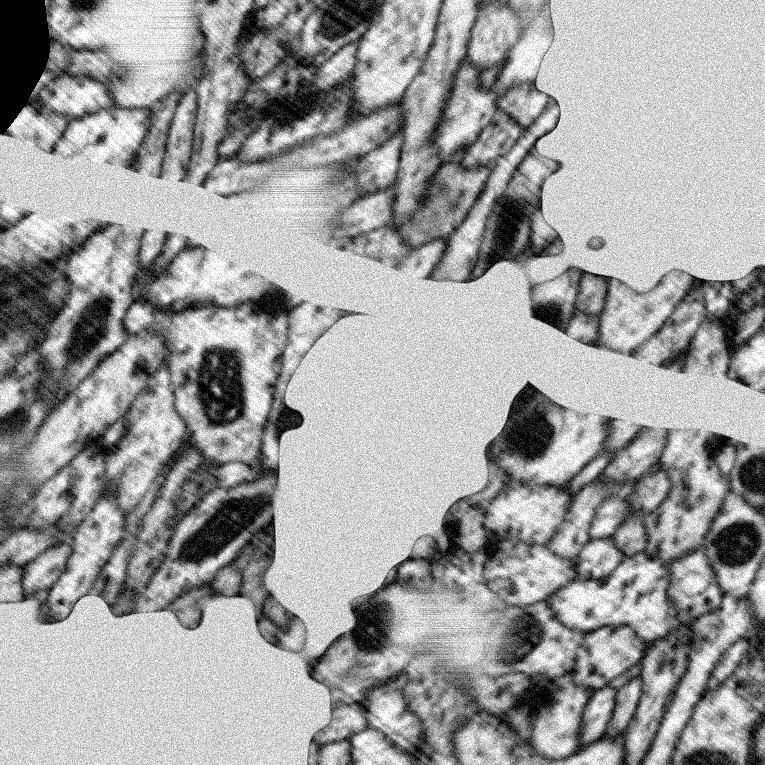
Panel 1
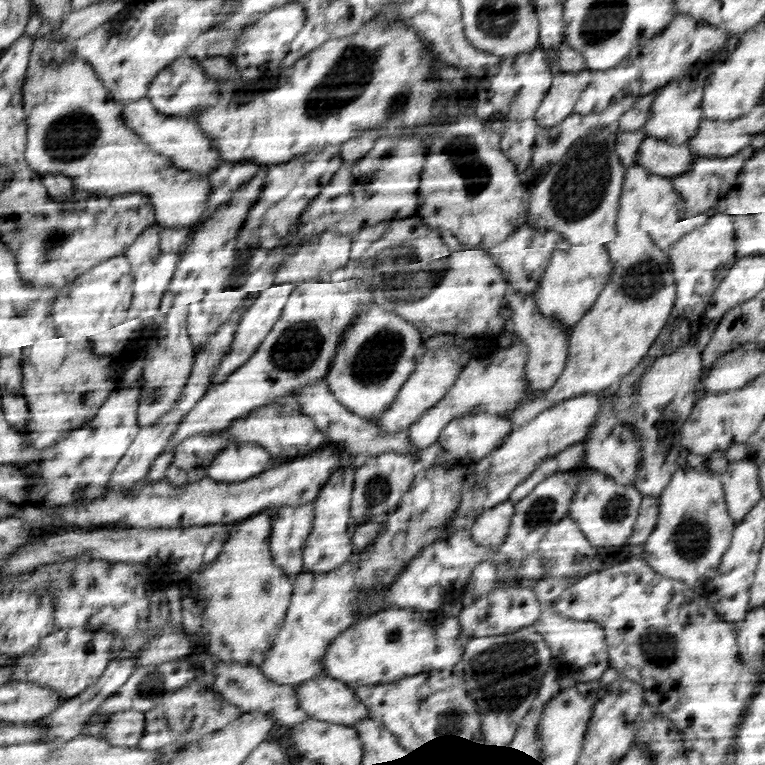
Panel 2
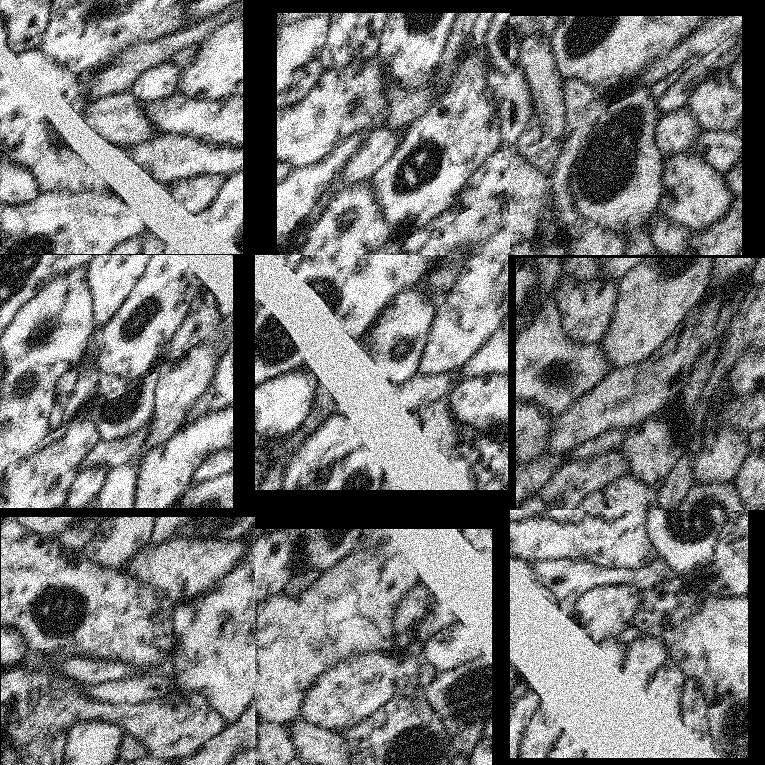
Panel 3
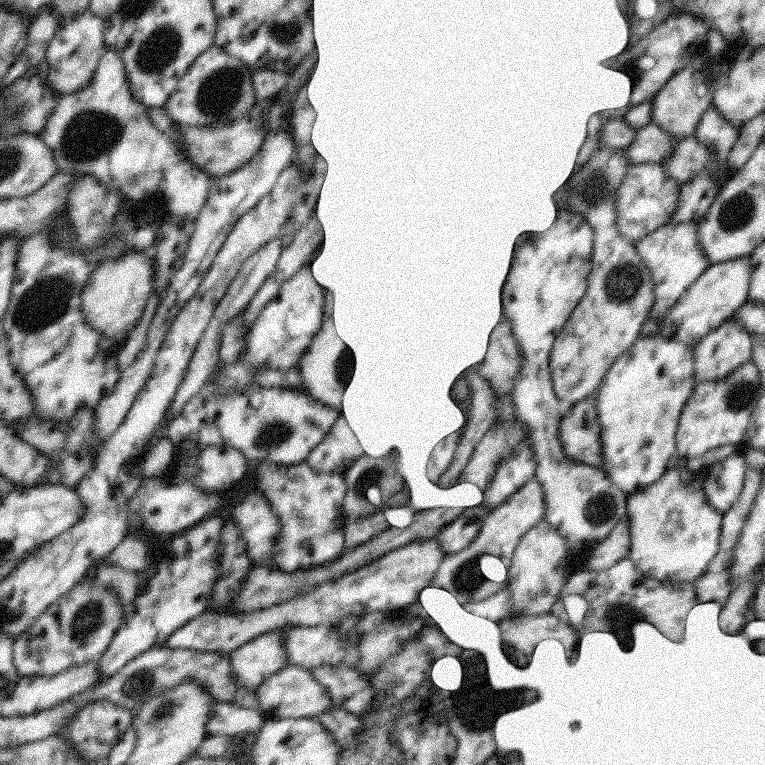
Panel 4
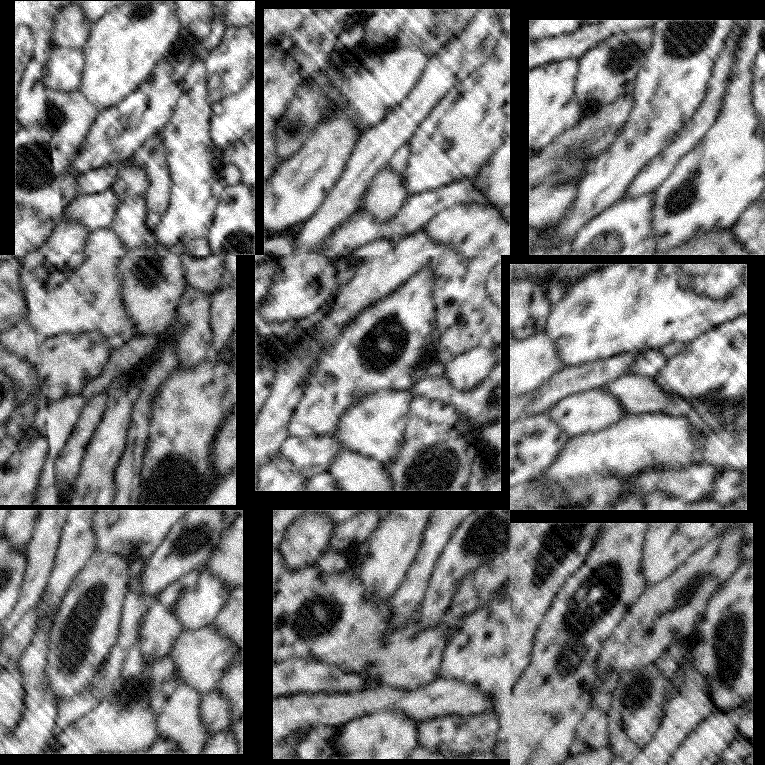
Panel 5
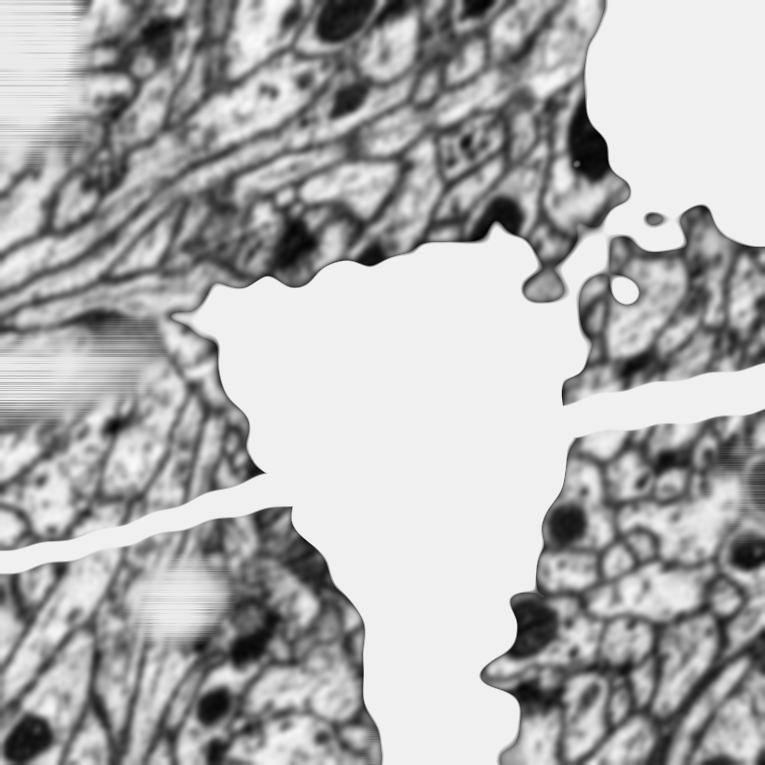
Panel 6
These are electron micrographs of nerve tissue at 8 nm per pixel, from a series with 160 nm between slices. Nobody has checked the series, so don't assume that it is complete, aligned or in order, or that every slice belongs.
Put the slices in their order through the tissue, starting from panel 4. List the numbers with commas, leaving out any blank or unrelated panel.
4, 2, 3, 5, 1, 6

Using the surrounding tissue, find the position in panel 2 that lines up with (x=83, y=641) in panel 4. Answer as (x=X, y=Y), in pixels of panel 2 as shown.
(x=98, y=638)

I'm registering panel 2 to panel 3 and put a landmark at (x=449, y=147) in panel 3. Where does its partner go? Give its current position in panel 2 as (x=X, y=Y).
(x=419, y=138)

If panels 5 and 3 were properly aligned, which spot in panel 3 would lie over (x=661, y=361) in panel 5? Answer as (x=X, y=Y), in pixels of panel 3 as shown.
(x=146, y=76)

